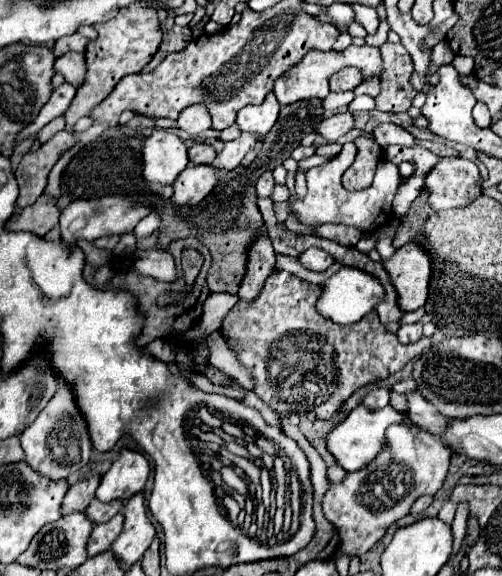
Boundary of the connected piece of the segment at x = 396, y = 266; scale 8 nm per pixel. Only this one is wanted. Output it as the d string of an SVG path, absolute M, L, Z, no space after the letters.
M413 242L401 246L387 262L383 262L383 268L391 278L397 292L397 304L403 312L413 312L425 304L431 260L421 246Z

